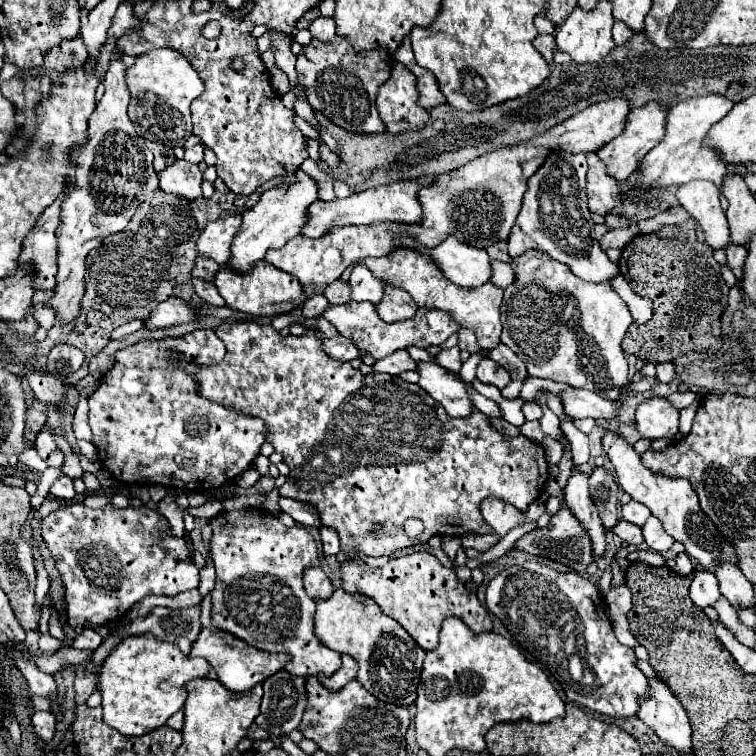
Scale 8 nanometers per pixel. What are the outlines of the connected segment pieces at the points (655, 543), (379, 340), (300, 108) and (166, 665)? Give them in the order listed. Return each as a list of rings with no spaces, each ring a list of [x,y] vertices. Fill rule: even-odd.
[[[650,516],[650,518],[646,520],[646,524],[642,526],[642,532],[644,532],[644,542],[646,542],[648,548],[654,550],[654,552],[670,550],[672,544],[674,544],[674,538],[670,538],[670,534],[666,534],[662,522],[660,522],[656,516]]]
[[[348,302],[342,306],[332,304],[322,312],[322,316],[330,324],[334,324],[344,338],[352,340],[360,348],[360,354],[370,352],[376,360],[392,354],[398,348],[408,348],[408,346],[426,348],[432,344],[440,346],[448,336],[452,336],[460,328],[458,324],[454,324],[452,318],[448,318],[448,314],[442,314],[438,310],[426,310],[426,308],[420,308],[418,314],[410,320],[386,324],[386,322],[382,322],[382,318],[378,318],[374,304],[370,304],[370,302]]]
[[[298,98],[298,100],[294,103],[293,108],[295,109],[297,115],[308,122],[313,128],[316,130],[320,130],[320,128],[324,128],[320,122],[315,117],[314,110],[302,98]]]
[[[152,634],[142,636],[130,636],[122,640],[116,650],[106,658],[106,662],[100,668],[100,680],[98,690],[102,692],[102,710],[104,710],[104,722],[118,730],[124,736],[144,736],[146,732],[160,728],[166,724],[166,720],[176,714],[180,708],[184,708],[186,702],[186,684],[194,678],[204,678],[210,672],[210,664],[202,658],[190,658],[178,650],[178,646],[170,642],[162,642],[154,638]]]

